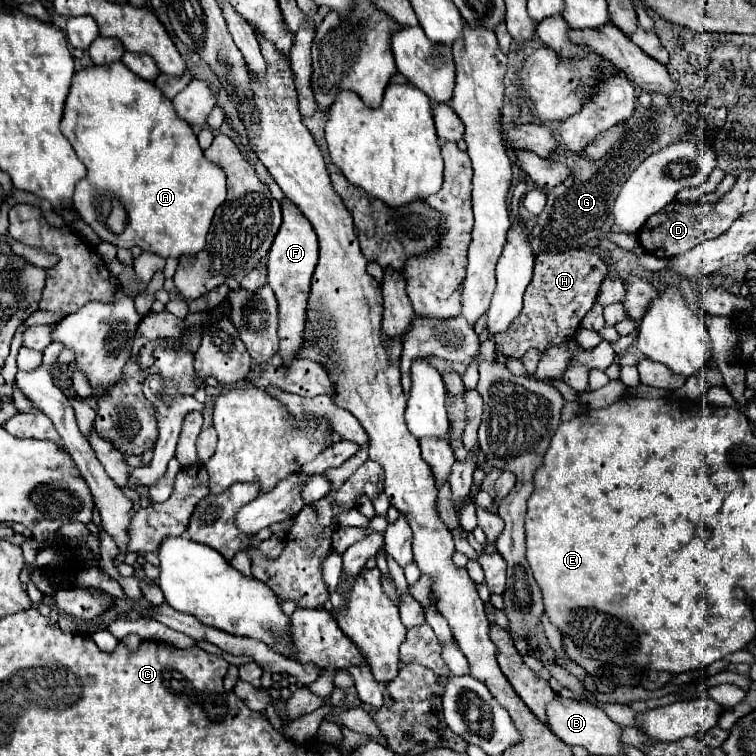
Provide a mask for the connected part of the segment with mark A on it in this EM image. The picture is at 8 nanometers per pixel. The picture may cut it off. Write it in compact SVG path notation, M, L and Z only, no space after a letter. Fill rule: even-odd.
M116 61L108 63L108 67L90 65L76 71L64 107L66 109L60 123L62 133L74 147L78 159L86 165L86 177L76 183L74 207L80 217L98 233L98 237L116 247L132 249L138 245L144 251L152 251L164 257L196 255L202 251L214 211L226 199L226 175L220 167L204 159L204 151L200 149L192 127L188 127L188 123L176 115L172 101L164 97L164 93L152 81L132 75L124 63ZM102 199L118 199L124 205L124 233L118 235L108 229L108 205L104 205Z

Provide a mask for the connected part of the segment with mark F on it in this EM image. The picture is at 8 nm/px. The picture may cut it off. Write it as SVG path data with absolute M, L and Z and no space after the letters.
M282 199L282 227L270 247L268 253L268 285L274 289L280 309L280 357L284 359L284 365L296 359L296 351L302 347L302 333L304 333L304 321L306 321L306 305L310 295L310 279L318 261L318 239L312 231L312 225L304 219L300 209L290 201Z

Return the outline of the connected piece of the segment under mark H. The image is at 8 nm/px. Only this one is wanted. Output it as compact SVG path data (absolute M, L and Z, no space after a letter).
M574 249L566 253L540 251L536 255L534 279L524 293L524 307L516 323L500 335L494 335L496 347L506 355L520 359L530 347L544 353L552 345L560 345L576 335L582 317L596 303L598 289L608 273L606 263L592 251Z

